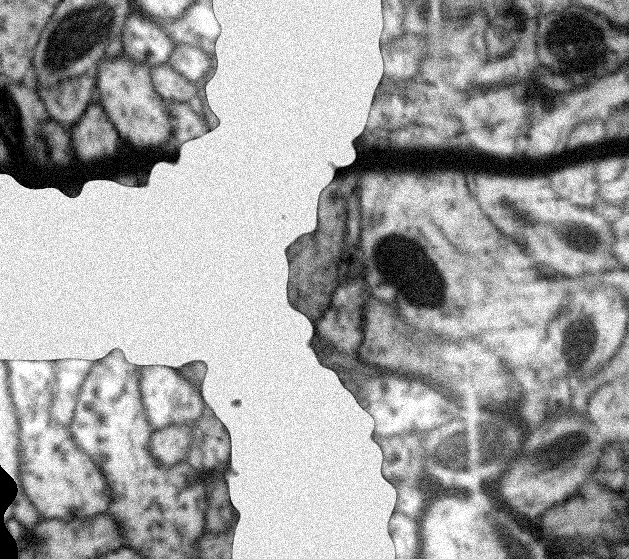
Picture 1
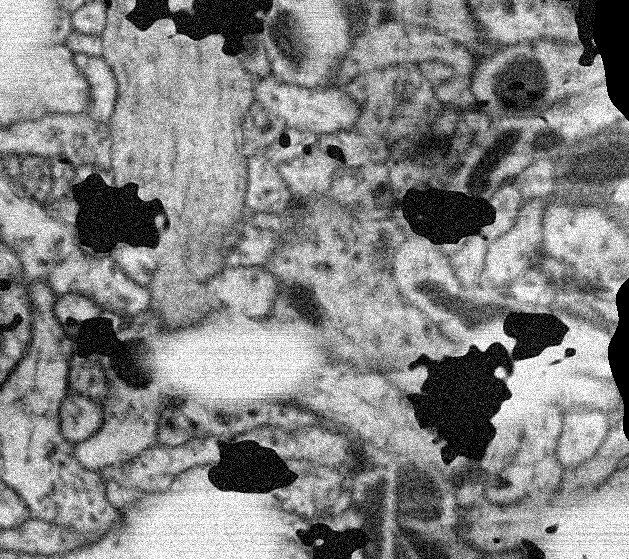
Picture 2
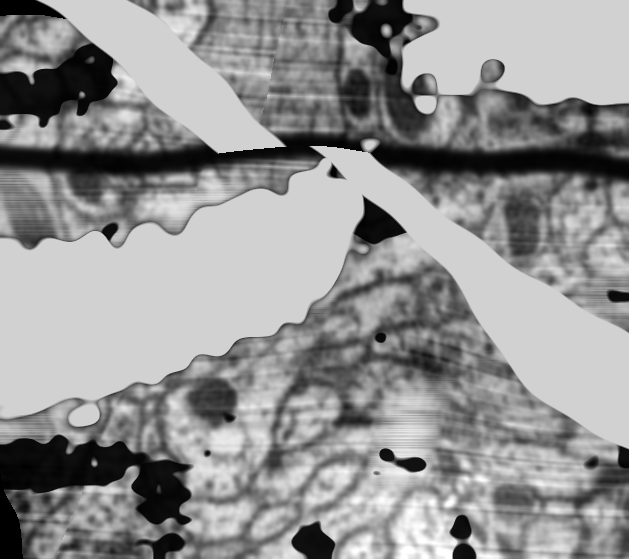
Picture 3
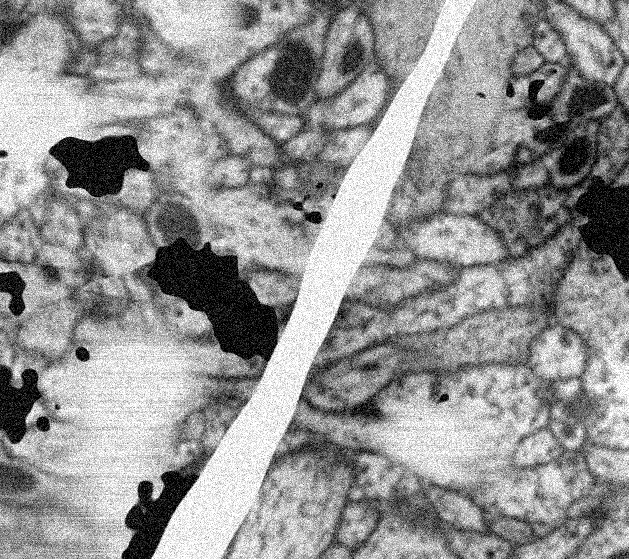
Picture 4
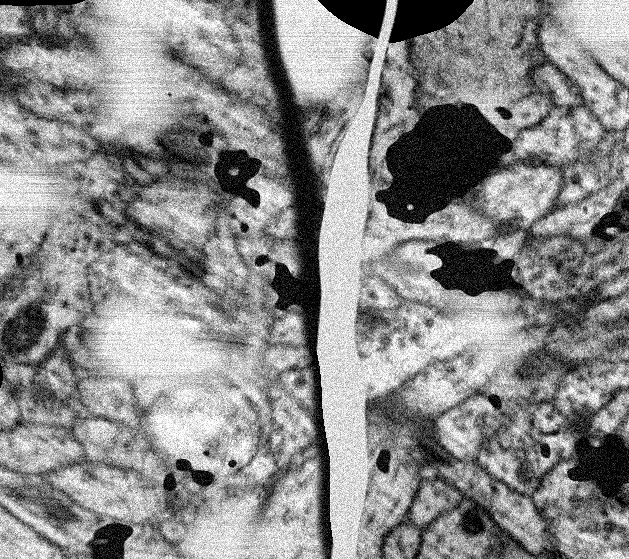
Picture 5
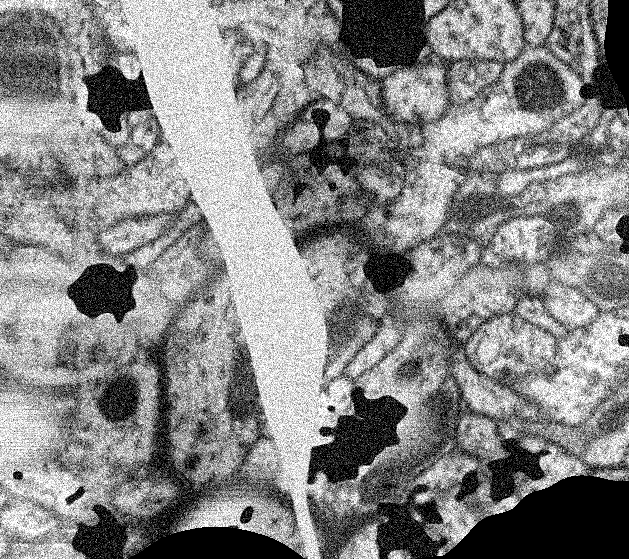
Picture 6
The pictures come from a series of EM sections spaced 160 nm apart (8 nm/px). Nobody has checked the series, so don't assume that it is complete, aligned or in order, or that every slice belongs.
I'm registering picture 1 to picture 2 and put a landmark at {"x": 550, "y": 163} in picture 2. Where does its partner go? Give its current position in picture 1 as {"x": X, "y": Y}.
{"x": 621, "y": 126}

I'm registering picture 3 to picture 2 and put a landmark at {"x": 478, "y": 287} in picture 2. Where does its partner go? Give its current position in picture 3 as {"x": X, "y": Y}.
{"x": 623, "y": 249}

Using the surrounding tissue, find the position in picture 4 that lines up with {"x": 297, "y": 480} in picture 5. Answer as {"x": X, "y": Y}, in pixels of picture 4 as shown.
{"x": 286, "y": 462}

